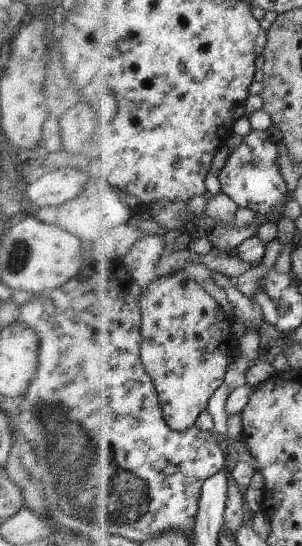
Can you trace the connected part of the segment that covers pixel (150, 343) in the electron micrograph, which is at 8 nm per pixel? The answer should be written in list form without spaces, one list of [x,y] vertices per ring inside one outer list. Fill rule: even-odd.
[[[184,269],[154,280],[142,294],[140,305],[144,316],[143,362],[156,382],[167,422],[176,431],[188,431],[197,426],[212,396],[226,383],[231,356],[239,350],[232,317]],[[159,358],[167,360],[161,364],[167,366],[165,380],[173,382],[167,384],[169,392],[159,382]]]

